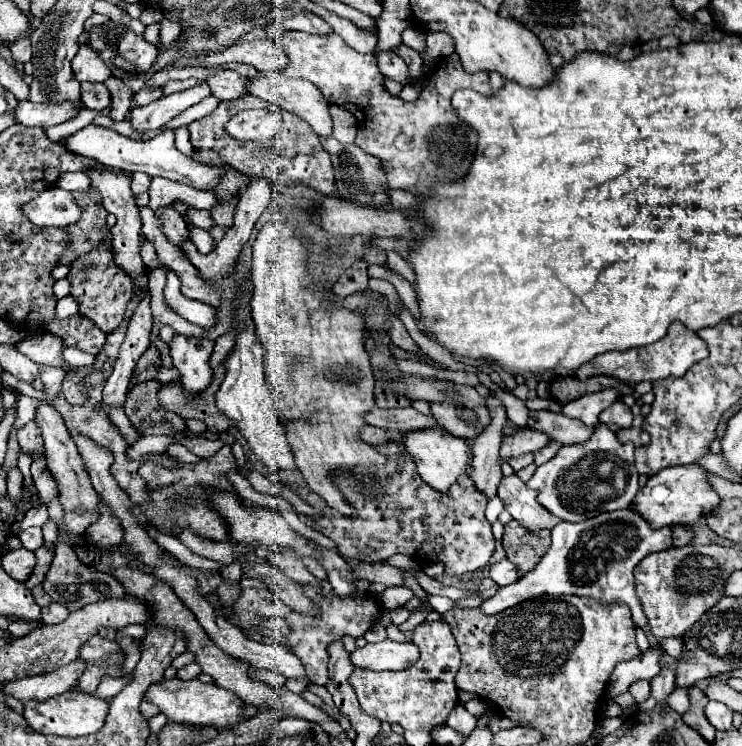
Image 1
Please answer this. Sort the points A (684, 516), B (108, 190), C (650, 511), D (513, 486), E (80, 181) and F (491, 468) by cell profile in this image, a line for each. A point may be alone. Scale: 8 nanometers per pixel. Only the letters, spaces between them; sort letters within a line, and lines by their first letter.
A C
B
D
E
F

